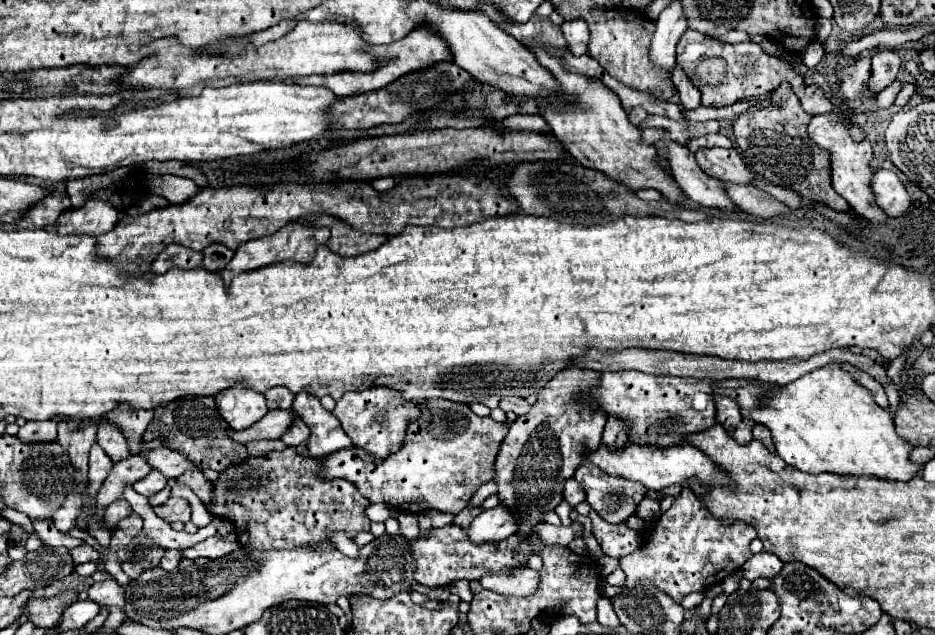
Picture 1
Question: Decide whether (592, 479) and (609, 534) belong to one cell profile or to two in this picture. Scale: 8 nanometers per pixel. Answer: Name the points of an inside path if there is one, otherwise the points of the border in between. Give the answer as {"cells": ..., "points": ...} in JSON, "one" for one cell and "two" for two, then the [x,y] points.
{"cells":"two","points":[[585,500],[598,513],[599,518],[604,519],[604,521],[616,525],[620,523],[626,524]]}

